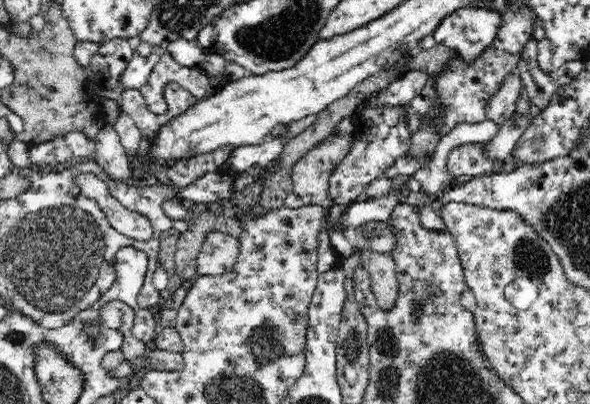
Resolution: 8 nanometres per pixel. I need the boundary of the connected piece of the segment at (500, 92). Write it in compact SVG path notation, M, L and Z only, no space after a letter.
M516 73L504 77L493 96L489 96L485 116L498 125L505 123L516 112L519 96L524 96L524 84Z

